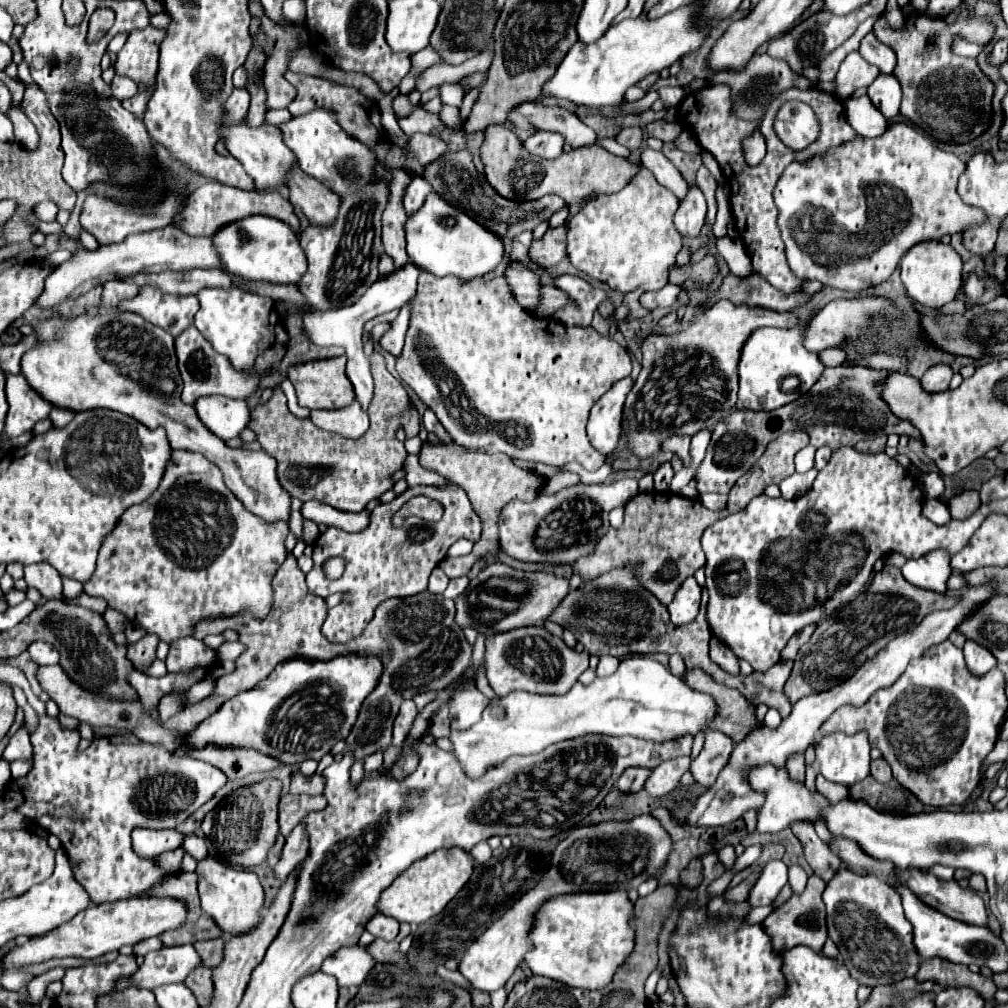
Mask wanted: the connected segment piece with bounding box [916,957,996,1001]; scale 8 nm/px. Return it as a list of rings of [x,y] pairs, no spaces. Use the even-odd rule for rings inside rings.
[[[938,957],[926,959],[924,963],[920,963],[916,979],[918,981],[932,979],[932,981],[938,981],[942,987],[972,987],[984,999],[990,999],[990,1001],[994,999],[994,991],[996,991],[996,985],[982,973],[974,973],[966,965],[958,965],[958,963],[954,965]]]

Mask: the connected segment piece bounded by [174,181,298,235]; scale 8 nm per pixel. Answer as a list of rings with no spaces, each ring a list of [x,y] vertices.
[[[216,181],[202,185],[198,191],[190,193],[184,201],[184,207],[176,213],[174,225],[182,227],[188,235],[214,235],[226,223],[236,219],[244,219],[248,215],[270,215],[286,221],[294,231],[298,231],[298,217],[294,215],[294,207],[288,199],[284,199],[278,191],[244,191],[236,187],[228,187]]]

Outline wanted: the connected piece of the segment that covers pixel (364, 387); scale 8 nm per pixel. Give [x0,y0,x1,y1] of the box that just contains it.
[302,263,422,411]

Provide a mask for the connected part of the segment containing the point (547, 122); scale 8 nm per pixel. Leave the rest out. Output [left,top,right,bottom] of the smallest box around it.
[516,101,598,149]

